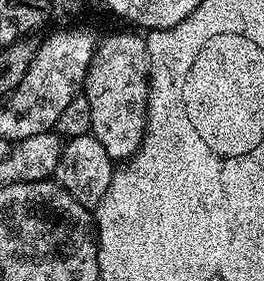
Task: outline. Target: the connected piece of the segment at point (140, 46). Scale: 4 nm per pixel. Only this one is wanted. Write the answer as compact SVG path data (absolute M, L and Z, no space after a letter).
M139 32L112 33L101 40L96 46L96 54L88 68L84 80L82 96L90 103L91 136L106 147L106 155L110 155L113 162L123 163L133 157L144 138L144 128L148 117L148 72L150 59L148 58L148 42Z

